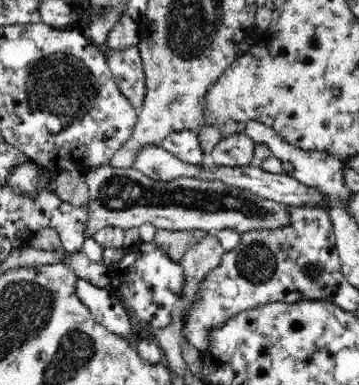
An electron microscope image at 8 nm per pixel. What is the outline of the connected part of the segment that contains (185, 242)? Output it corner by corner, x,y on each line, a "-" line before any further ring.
158,229
156,233
156,243
162,247
162,251
174,259
174,261
182,261
184,253
200,243
208,233
204,233
202,229
194,229
194,231
166,231
166,229

